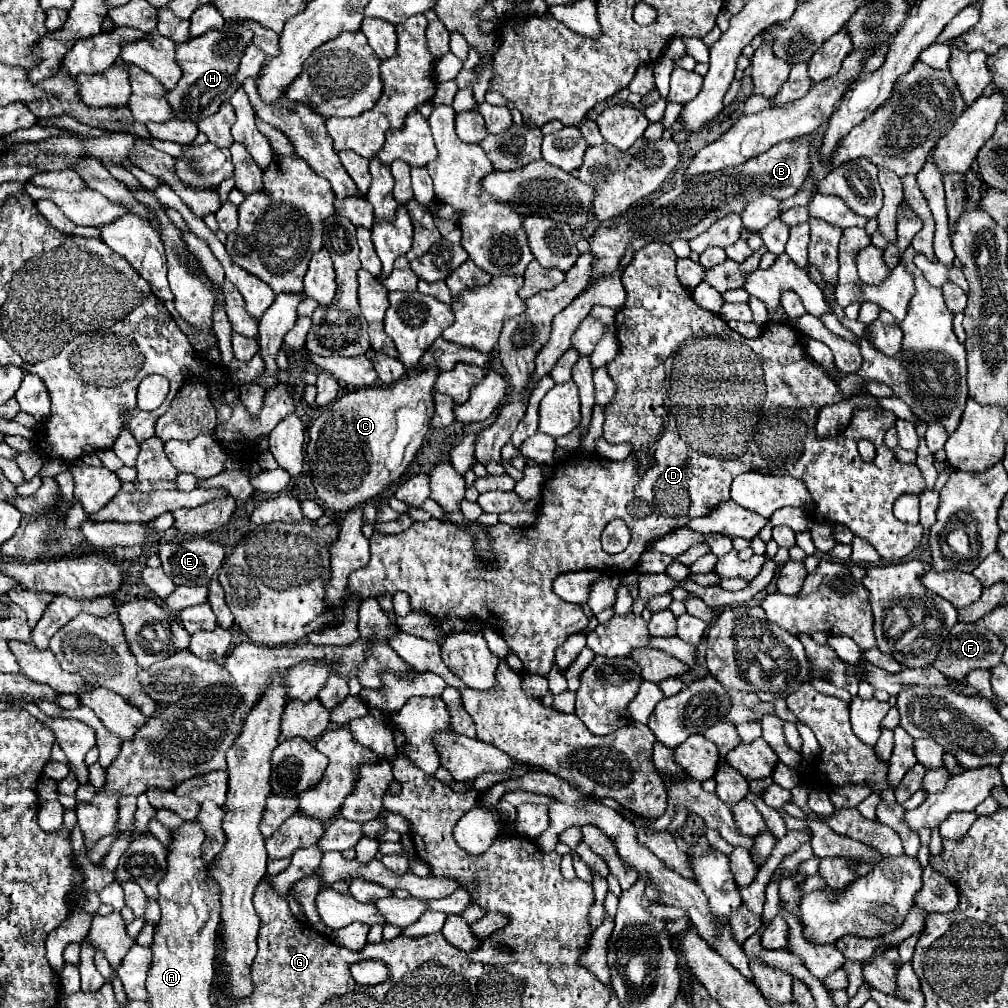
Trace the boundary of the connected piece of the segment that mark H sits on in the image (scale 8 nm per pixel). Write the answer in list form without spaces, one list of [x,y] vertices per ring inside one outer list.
[[[228,19],[224,31],[208,31],[196,39],[178,45],[176,57],[184,75],[178,85],[168,91],[166,99],[182,121],[198,123],[200,119],[216,113],[222,103],[230,101],[230,97],[240,87],[240,83],[236,81],[236,67],[248,43],[252,43],[252,31],[248,29],[246,21]]]

